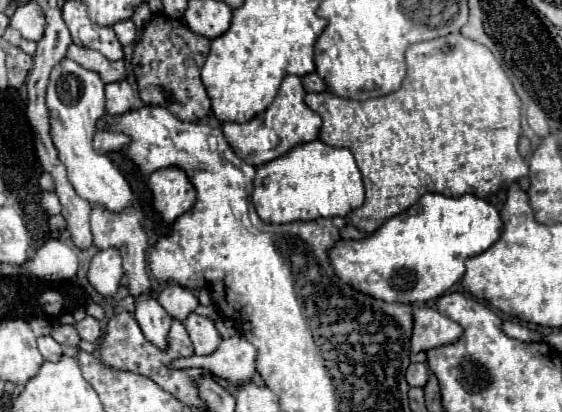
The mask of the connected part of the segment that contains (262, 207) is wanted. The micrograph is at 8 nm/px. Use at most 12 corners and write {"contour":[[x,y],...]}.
{"contour":[[320,140],[256,168],[270,224],[348,216],[364,184]]}

